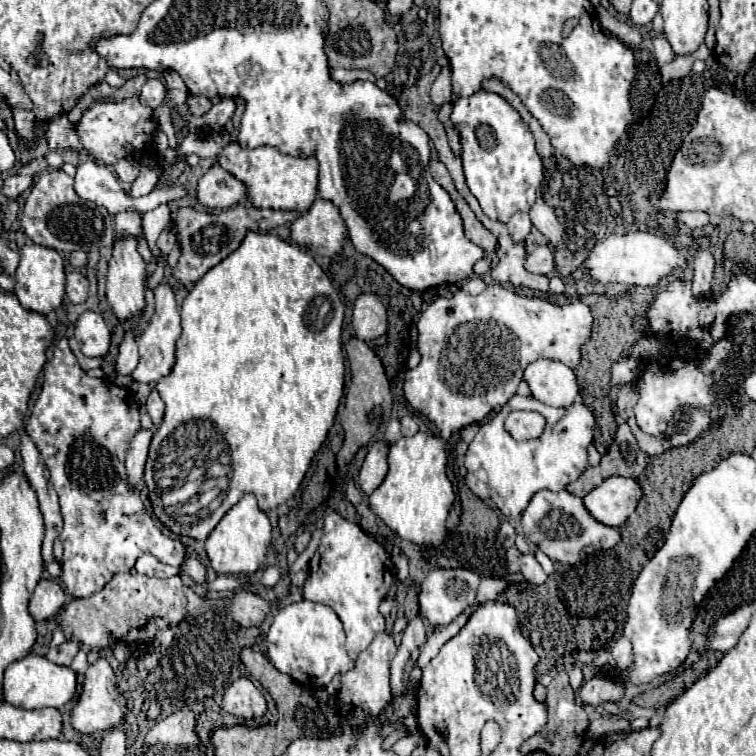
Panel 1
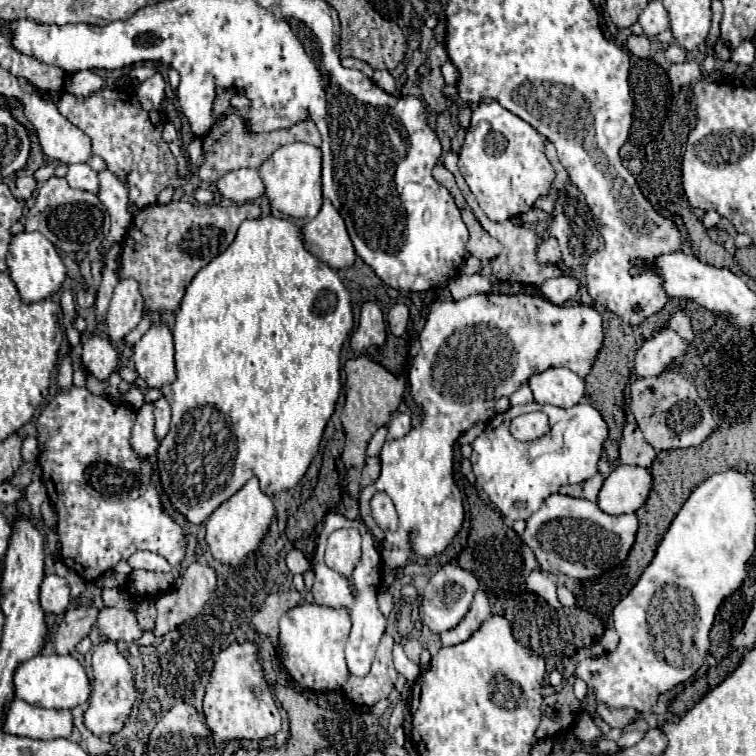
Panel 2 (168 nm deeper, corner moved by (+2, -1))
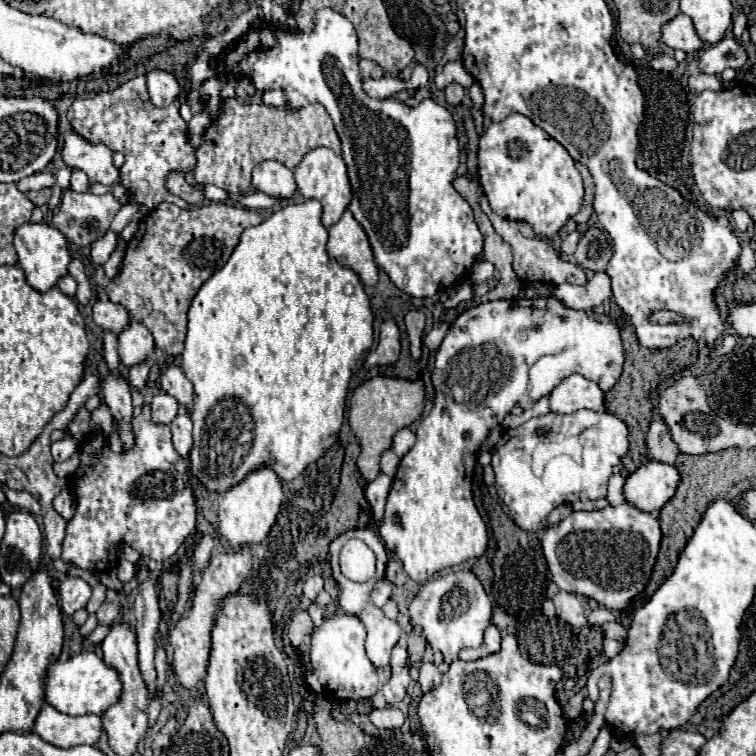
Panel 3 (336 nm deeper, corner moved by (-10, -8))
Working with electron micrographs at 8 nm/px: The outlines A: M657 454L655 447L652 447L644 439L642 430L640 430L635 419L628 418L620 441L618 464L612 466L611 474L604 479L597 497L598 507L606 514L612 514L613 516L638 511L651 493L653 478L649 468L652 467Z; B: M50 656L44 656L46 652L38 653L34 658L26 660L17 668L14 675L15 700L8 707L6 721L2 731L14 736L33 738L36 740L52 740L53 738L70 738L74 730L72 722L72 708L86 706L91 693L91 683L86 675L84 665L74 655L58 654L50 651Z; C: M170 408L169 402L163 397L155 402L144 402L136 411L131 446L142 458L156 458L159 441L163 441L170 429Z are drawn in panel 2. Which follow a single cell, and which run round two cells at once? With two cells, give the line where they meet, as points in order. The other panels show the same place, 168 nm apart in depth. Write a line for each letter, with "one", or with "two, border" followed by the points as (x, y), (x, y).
A: two, border (618, 464), (641, 465), (648, 469)
B: two, border (15, 697), (47, 708), (70, 709)
C: two, border (155, 402), (153, 434), (158, 441)

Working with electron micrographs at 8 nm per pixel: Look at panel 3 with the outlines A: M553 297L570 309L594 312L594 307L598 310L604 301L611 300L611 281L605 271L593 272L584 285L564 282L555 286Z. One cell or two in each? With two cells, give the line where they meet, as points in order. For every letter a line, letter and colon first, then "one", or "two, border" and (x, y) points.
A: one

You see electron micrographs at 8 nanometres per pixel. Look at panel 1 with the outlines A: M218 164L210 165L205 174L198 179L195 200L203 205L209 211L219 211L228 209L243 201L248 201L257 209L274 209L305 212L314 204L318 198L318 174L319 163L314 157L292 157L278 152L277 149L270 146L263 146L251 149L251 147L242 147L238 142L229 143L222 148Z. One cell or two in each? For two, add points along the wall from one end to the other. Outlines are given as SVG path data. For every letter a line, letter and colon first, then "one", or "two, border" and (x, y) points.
A: two, border (218, 164), (244, 185), (246, 200)

